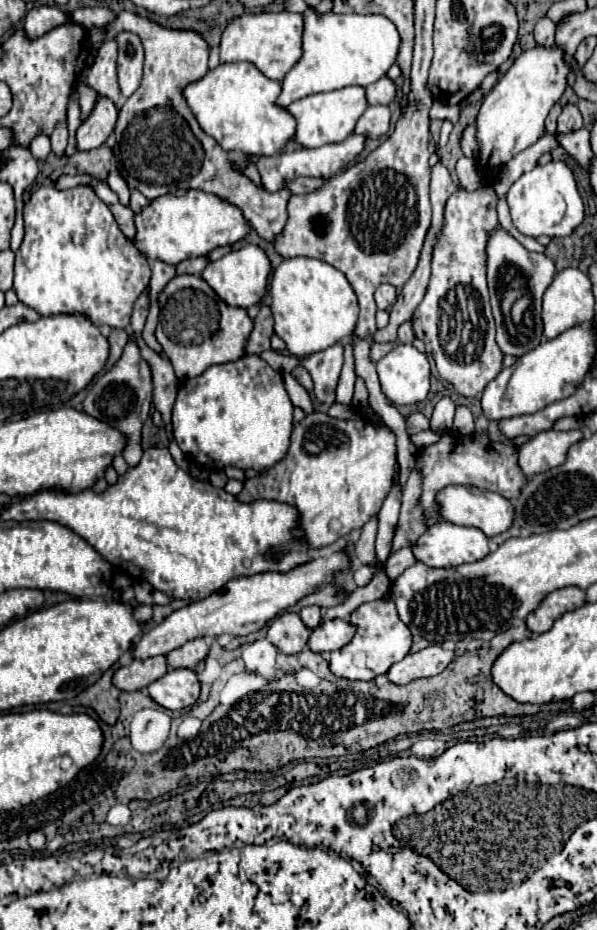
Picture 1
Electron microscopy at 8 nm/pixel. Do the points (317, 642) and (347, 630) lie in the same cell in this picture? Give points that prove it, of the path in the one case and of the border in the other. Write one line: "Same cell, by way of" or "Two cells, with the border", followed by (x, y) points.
Same cell, by way of (330, 641)

